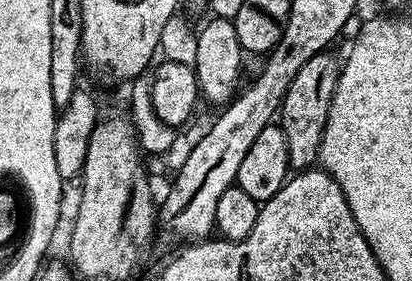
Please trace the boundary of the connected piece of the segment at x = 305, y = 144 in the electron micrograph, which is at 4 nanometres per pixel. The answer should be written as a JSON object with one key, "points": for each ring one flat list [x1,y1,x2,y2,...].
{"points":[[333,52,318,53,292,79,288,91,282,100,280,124,284,131,284,139,288,139,288,159,291,170,305,171,318,165,320,143,324,135,324,127,328,123,328,111,332,103,332,95,340,80,340,61,333,57]]}

